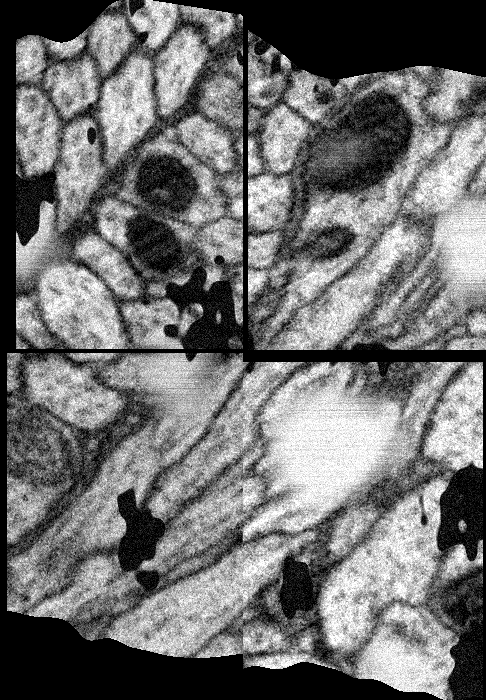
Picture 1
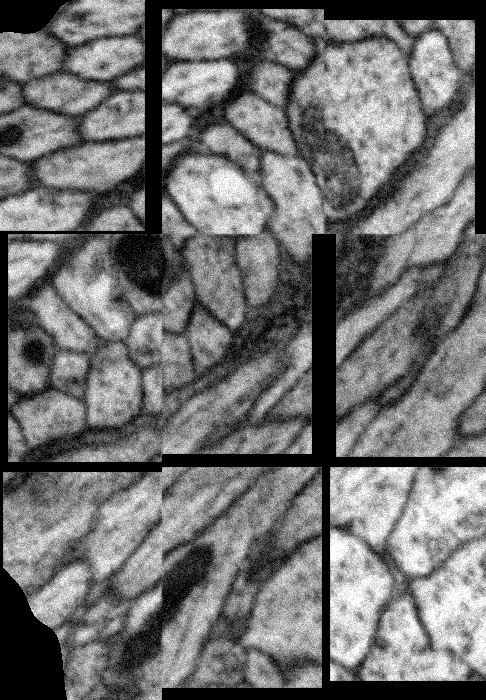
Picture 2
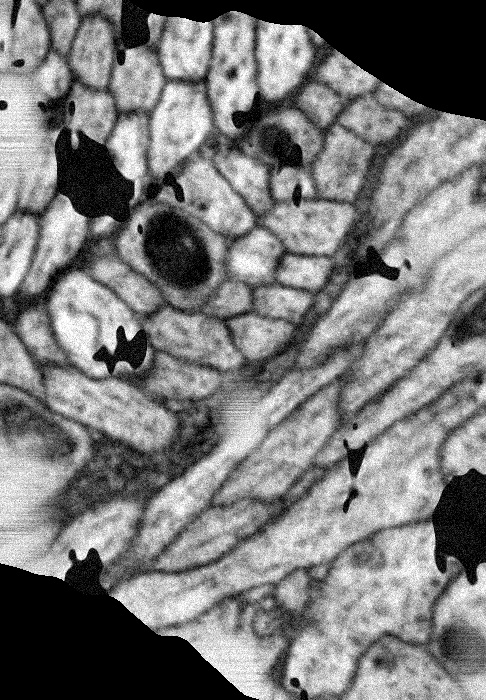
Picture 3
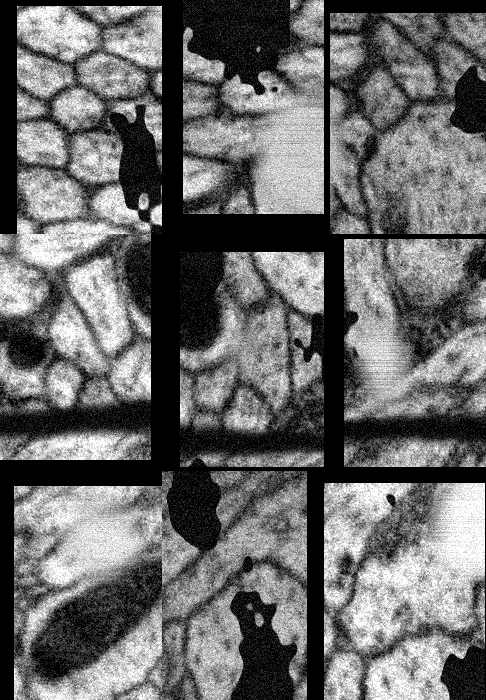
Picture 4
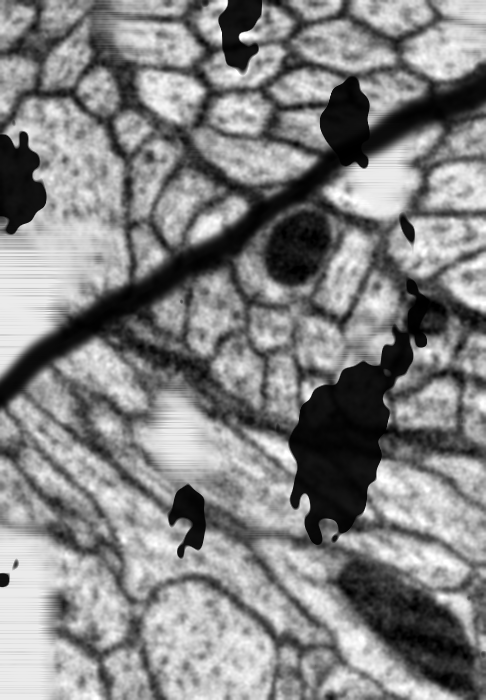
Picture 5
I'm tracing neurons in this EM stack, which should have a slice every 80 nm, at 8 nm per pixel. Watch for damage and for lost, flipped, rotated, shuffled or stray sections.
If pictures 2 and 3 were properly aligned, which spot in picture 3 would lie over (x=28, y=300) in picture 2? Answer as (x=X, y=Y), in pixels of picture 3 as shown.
(x=216, y=125)

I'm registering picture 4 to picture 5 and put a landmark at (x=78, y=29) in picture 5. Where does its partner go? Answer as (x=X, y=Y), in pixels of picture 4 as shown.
(x=415, y=48)

